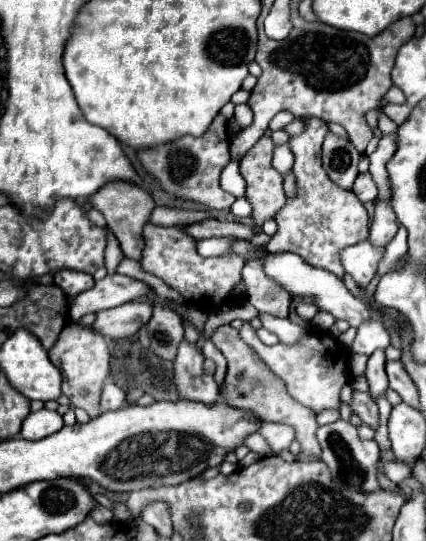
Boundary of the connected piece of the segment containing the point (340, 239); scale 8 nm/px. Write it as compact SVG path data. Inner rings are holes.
M310 118L304 120L306 130L300 136L290 138L290 148L296 156L294 162L294 174L298 184L298 196L278 212L274 218L278 224L278 232L272 236L272 240L266 244L268 252L294 252L306 260L306 264L324 268L332 272L338 278L344 278L344 268L338 260L338 252L346 246L360 244L368 238L368 214L364 204L358 200L358 196L352 190L338 188L322 168L320 152L322 142L328 132L328 126L324 120Z

